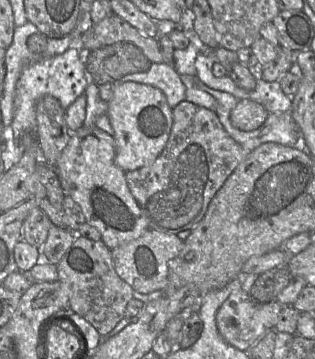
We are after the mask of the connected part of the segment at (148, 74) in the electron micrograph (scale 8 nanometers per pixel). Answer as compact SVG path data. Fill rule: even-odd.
M152 63L148 71L126 75L113 83L117 86L125 82L136 82L160 89L172 109L186 100L186 87L181 80L181 75L177 73L174 66L165 63Z

